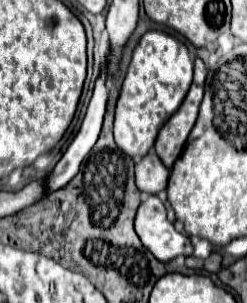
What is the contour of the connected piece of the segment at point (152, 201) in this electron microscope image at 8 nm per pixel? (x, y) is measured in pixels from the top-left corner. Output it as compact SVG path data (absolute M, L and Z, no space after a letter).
M150 196L144 200L136 214L136 234L142 244L160 260L170 262L172 258L184 254L192 254L190 238L176 232L174 224L166 218L166 208L158 196Z

